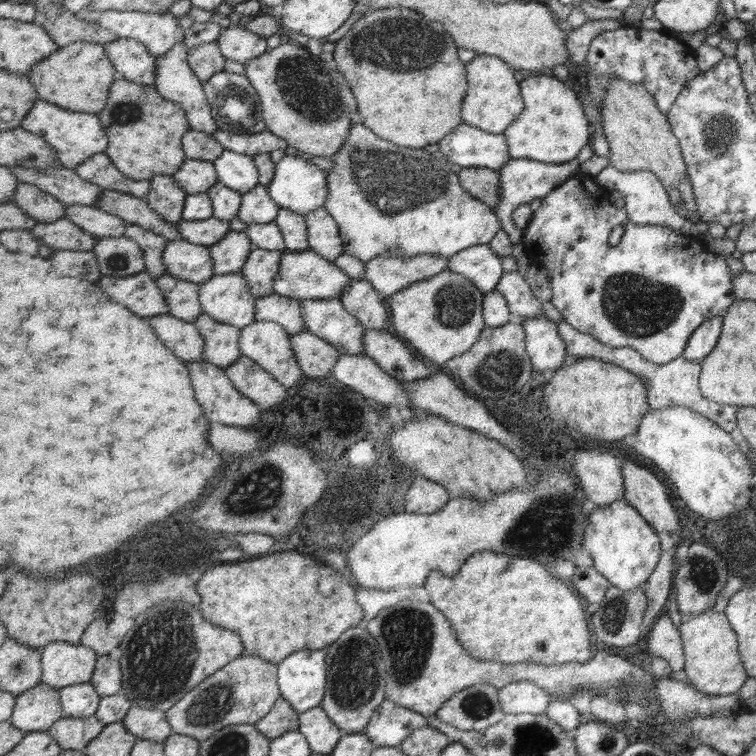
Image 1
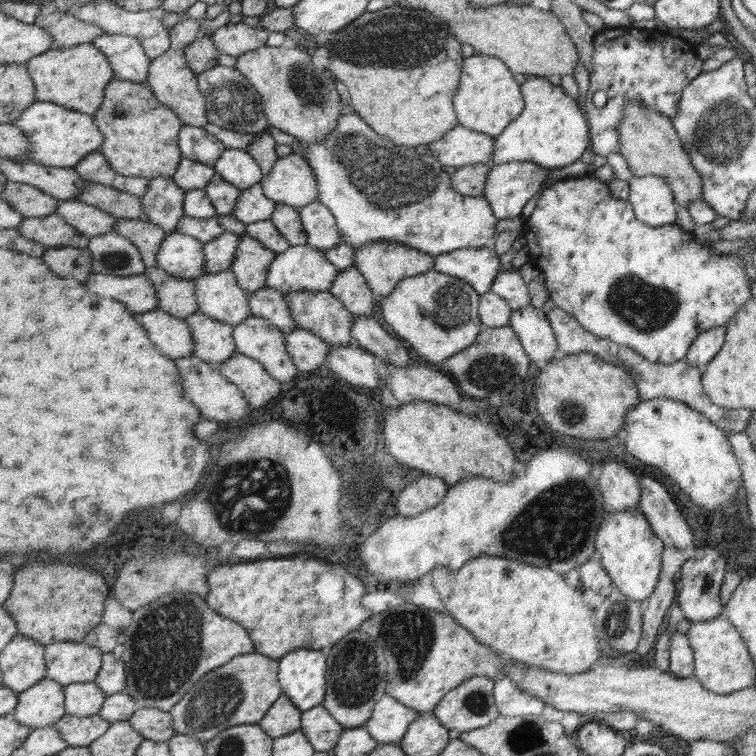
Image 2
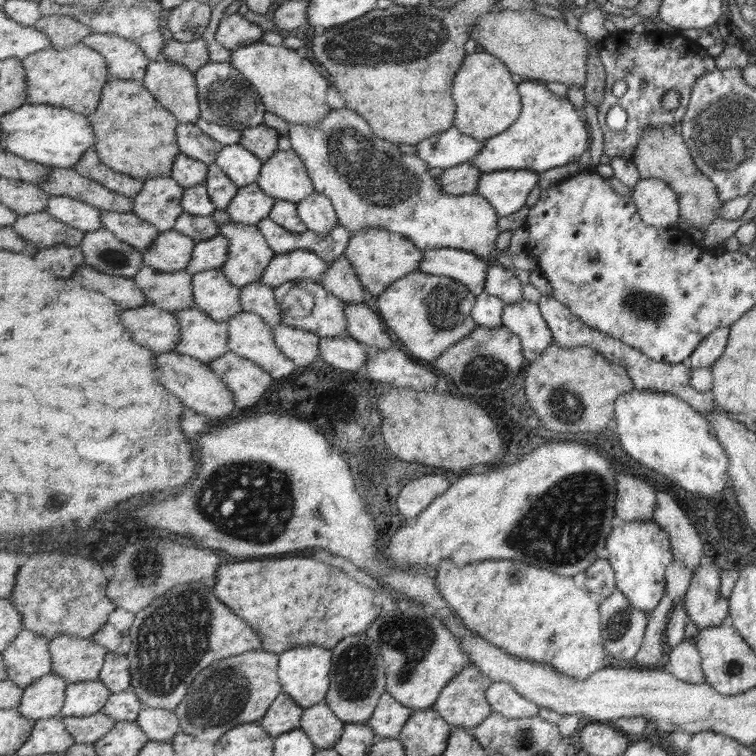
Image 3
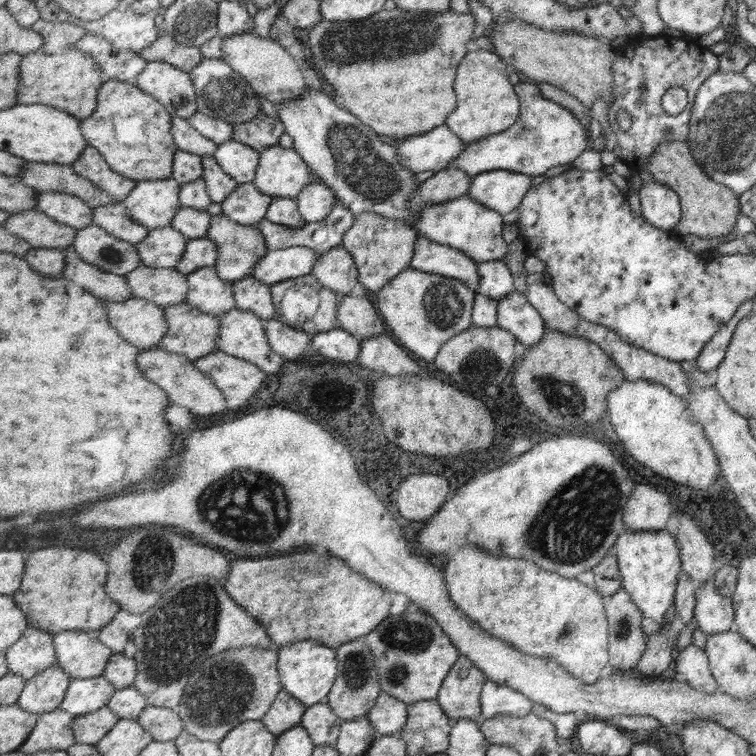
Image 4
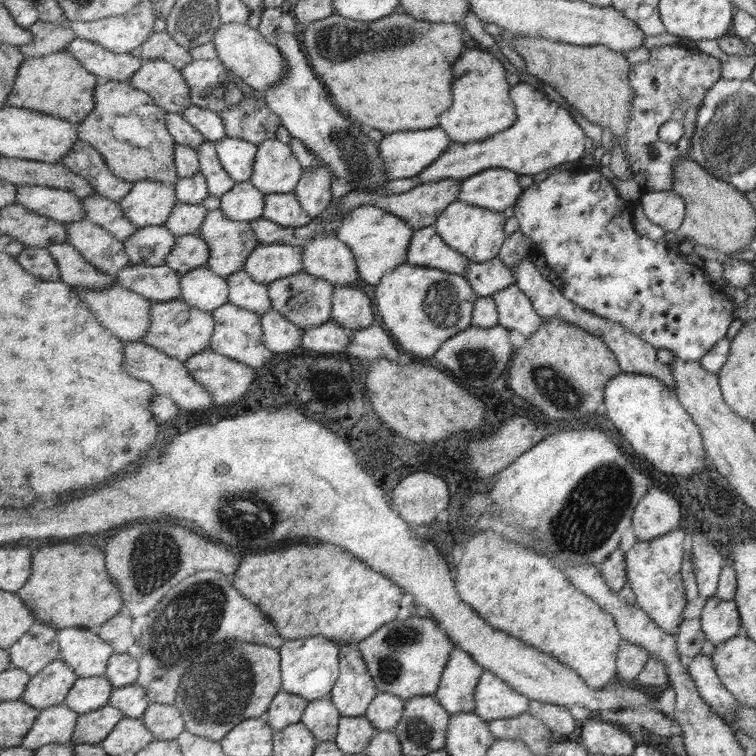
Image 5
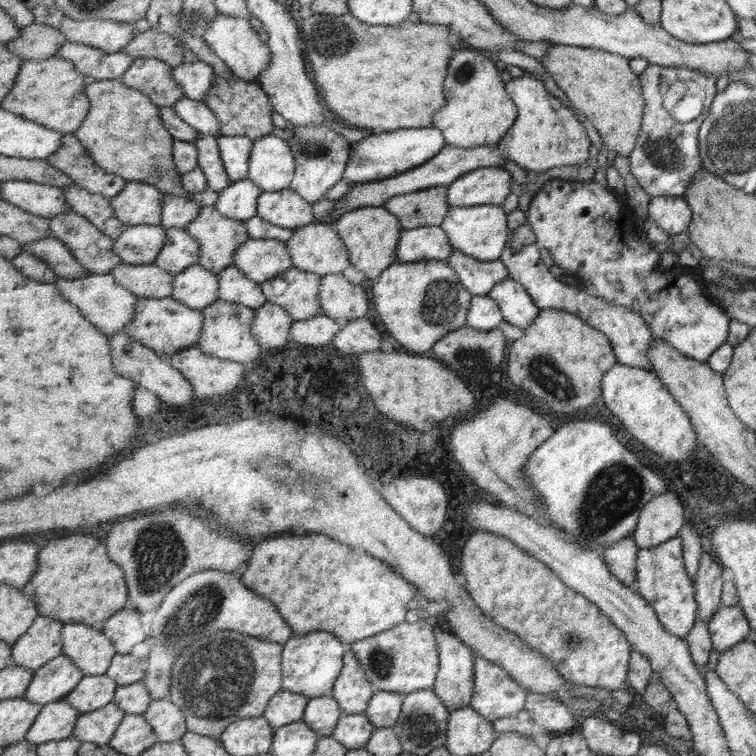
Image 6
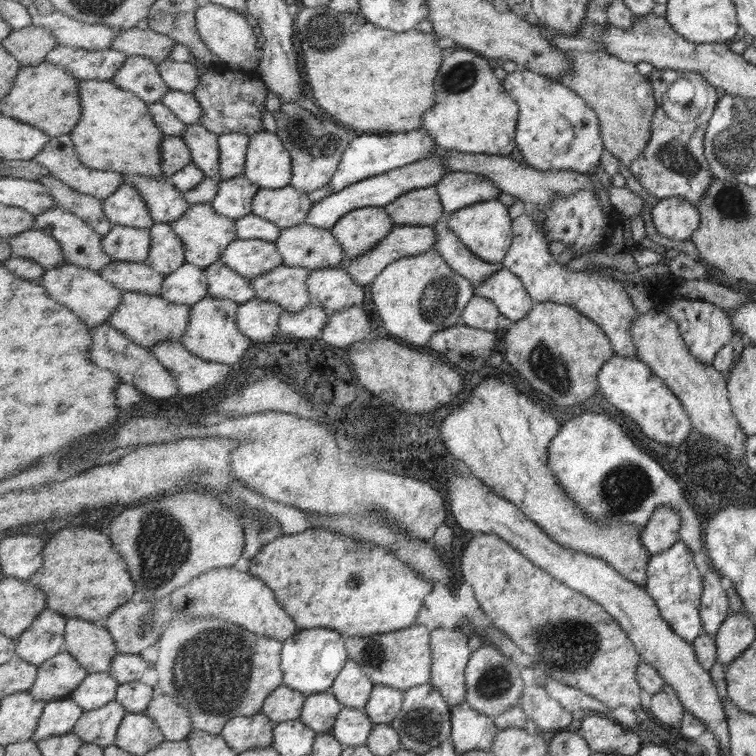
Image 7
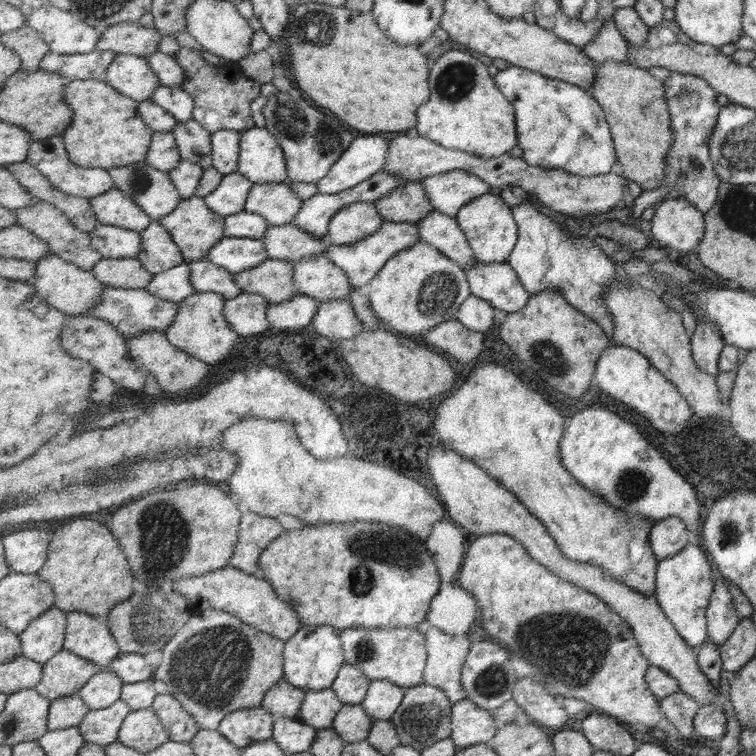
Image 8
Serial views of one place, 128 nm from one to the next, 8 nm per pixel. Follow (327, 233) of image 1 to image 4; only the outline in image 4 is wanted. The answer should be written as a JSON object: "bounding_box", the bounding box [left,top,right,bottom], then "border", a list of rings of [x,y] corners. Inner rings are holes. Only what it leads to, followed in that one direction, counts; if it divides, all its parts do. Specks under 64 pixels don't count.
{"bounding_box":[296,182,337,223],"border":[[[313,182],[297,196],[296,201],[304,219],[311,223],[325,220],[331,214],[337,198],[327,185]]]}

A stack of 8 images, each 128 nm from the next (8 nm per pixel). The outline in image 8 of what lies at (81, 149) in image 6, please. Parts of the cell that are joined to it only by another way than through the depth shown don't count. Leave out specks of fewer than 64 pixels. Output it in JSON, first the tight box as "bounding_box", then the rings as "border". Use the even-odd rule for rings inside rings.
{"bounding_box":[27,136,115,199],"border":[[[51,136],[45,142],[44,139],[35,141],[29,149],[27,162],[36,166],[57,189],[73,196],[80,196],[86,199],[101,196],[115,187],[115,181],[111,173],[104,168],[85,168],[83,165],[75,164],[69,156],[68,150],[65,150],[63,144],[64,137]]]}

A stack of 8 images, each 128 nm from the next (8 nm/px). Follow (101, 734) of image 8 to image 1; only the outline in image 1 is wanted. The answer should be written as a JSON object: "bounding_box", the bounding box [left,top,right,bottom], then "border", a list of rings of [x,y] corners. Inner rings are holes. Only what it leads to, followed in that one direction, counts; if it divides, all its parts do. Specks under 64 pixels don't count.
{"bounding_box":[48,715,106,751],"border":[[[96,715],[87,718],[63,716],[48,730],[48,733],[63,750],[82,751],[105,727],[106,724]]]}

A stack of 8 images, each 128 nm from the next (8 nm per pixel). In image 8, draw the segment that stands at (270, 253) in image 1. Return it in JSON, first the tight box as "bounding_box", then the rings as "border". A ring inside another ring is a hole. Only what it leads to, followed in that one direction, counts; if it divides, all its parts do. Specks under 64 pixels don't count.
{"bounding_box":[159,194,226,261],"border":[[[196,194],[189,198],[183,198],[181,204],[171,214],[162,217],[159,222],[171,233],[184,261],[201,261],[208,257],[209,251],[224,237],[226,217],[213,212],[208,207],[204,198]]]}

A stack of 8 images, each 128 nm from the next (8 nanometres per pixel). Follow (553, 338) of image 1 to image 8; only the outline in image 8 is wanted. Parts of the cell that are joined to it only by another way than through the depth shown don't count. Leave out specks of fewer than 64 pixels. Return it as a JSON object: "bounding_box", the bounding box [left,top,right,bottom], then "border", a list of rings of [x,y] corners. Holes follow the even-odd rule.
{"bounding_box":[465,260,530,313],"border":[[[475,260],[465,268],[472,294],[490,302],[507,313],[523,310],[530,299],[516,269],[506,263],[486,264]]]}

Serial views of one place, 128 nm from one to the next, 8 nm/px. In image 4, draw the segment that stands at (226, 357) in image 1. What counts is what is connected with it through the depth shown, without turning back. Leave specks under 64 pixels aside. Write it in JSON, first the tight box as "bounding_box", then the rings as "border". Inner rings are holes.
{"bounding_box":[159,304,220,361],"border":[[[192,304],[164,308],[169,332],[159,348],[196,361],[219,349],[220,317],[203,312]]]}

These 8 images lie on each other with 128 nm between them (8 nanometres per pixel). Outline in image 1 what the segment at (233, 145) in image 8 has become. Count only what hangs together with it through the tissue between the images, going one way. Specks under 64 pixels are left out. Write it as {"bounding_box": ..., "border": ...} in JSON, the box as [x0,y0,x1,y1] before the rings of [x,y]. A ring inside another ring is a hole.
{"bounding_box":[214,149,260,194],"border":[[[225,149],[214,164],[218,180],[241,194],[260,184],[260,171],[253,156]]]}

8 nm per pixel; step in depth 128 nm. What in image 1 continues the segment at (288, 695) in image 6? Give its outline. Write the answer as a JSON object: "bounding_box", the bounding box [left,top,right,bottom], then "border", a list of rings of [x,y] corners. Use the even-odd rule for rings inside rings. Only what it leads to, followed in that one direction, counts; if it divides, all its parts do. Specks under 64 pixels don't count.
{"bounding_box":[256,697,300,740],"border":[[[280,697],[264,719],[256,722],[260,729],[270,740],[279,738],[285,733],[300,730],[300,713],[292,707],[292,704]]]}

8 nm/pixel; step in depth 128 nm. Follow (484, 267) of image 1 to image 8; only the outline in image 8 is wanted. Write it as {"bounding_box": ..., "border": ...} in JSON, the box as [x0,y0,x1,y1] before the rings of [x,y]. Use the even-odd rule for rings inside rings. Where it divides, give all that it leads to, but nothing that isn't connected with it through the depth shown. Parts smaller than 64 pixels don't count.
{"bounding_box":[326,221,421,288],"border":[[[384,221],[376,234],[351,244],[333,244],[329,242],[326,254],[328,258],[345,271],[354,288],[366,287],[375,278],[390,259],[406,248],[415,246],[421,241],[421,233],[417,224],[401,221]]]}

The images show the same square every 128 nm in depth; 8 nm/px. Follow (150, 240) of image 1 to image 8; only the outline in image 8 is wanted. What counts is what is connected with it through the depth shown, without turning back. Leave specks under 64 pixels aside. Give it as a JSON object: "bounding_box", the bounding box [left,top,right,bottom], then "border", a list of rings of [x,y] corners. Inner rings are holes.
{"bounding_box":[7,161,100,232],"border":[[[25,161],[7,164],[17,180],[39,201],[47,201],[56,206],[71,222],[87,232],[93,232],[100,224],[90,199],[73,196],[57,189],[56,186],[36,166]]]}

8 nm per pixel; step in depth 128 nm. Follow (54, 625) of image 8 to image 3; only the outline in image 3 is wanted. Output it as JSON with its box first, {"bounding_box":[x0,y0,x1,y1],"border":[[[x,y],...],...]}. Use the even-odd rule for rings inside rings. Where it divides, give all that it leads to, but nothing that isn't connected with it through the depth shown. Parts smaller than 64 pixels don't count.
{"bounding_box":[2,628,54,688],"border":[[[24,628],[2,655],[8,665],[8,678],[27,688],[43,676],[54,673],[48,637]]]}

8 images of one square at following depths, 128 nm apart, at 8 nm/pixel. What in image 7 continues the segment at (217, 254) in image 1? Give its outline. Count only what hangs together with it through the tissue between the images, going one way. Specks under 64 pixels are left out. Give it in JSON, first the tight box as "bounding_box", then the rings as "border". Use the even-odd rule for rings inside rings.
{"bounding_box":[147,223,187,275],"border":[[[155,223],[150,228],[152,247],[147,264],[157,272],[168,275],[187,263],[184,242],[170,223]]]}

